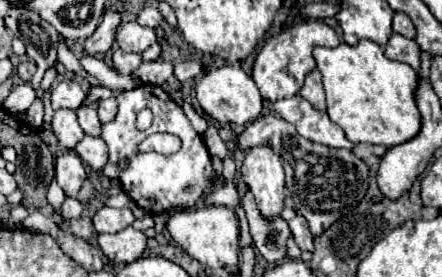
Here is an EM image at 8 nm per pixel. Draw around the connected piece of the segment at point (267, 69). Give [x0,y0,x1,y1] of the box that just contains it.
[253,20,341,102]

